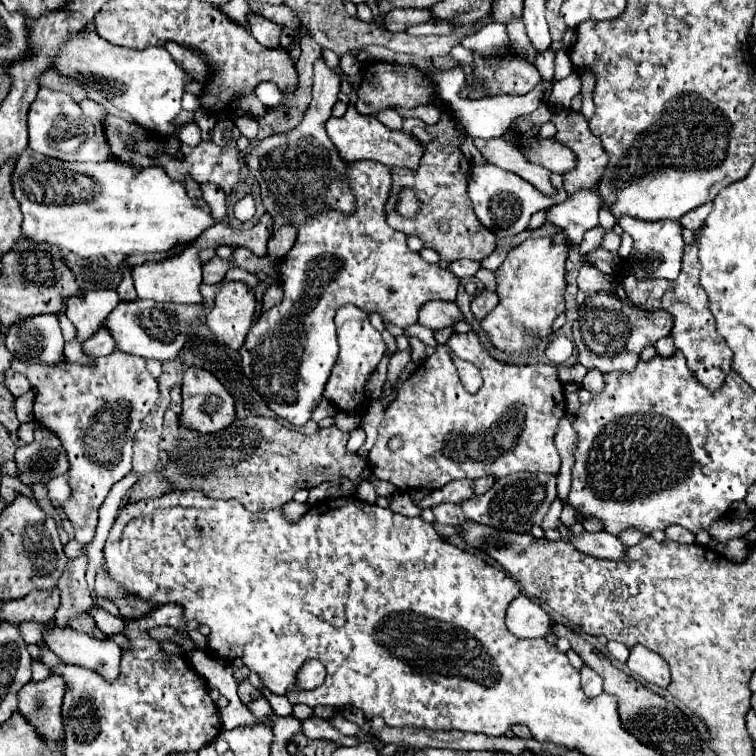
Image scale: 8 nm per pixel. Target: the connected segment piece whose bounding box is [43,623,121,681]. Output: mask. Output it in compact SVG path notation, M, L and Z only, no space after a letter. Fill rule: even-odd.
M51 623L43 641L63 663L91 667L107 681L115 681L119 675L121 647L113 641L99 641L89 633L75 631L69 625L59 627L57 623Z

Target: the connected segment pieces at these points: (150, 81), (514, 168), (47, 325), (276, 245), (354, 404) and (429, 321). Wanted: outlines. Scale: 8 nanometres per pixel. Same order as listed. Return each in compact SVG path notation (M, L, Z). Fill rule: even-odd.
M79 31L71 35L67 43L63 43L57 57L53 59L53 69L63 77L81 77L81 81L89 81L91 87L103 93L109 103L127 111L141 127L157 133L157 137L177 135L185 145L197 145L201 141L201 129L195 122L181 127L171 123L181 111L185 83L191 79L179 65L175 65L165 47L149 47L143 51L123 49L119 45L107 43L95 31Z
M501 137L499 139L489 139L489 141L485 141L485 139L473 139L473 141L475 141L475 147L483 153L485 161L489 161L491 165L497 165L505 171L517 173L519 177L527 179L531 185L535 185L545 195L555 195L555 189L549 181L551 171L529 163L515 145L507 143Z
M33 315L31 319L23 319L13 323L7 329L5 345L15 359L23 359L23 363L59 363L63 361L63 345L65 339L61 337L61 327L57 315Z
M291 224L282 226L268 241L268 255L280 259L293 247L297 238L297 230Z
M353 304L344 305L337 310L335 325L337 325L339 354L325 387L325 397L333 401L339 409L359 415L361 409L367 407L367 397L363 391L367 387L371 373L377 369L385 353L385 341L381 333L369 323L369 315L365 311L359 311L359 307Z
M431 301L425 303L419 311L419 323L425 327L431 325L455 325L463 321L463 313L459 311L459 307L455 303L447 303L447 301Z

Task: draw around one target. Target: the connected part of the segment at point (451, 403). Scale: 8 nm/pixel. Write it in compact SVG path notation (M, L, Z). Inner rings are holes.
M475 331L455 333L447 343L437 345L435 353L429 355L417 371L401 383L397 399L385 409L383 421L379 425L379 437L369 451L369 465L377 479L385 479L395 487L409 489L439 489L455 479L479 479L487 475L505 477L517 471L533 473L559 473L559 453L555 449L553 437L559 419L565 415L565 393L557 379L557 367L547 363L537 365L509 365L493 359L485 349L483 341ZM453 355L471 361L479 367L483 375L483 387L479 393L471 395L459 381L457 369L453 365ZM401 437L403 445L397 451L389 449L389 441Z

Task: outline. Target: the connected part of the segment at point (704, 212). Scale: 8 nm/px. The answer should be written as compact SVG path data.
M711 203L703 205L703 207L697 207L695 211L691 211L691 215L683 215L683 219L679 219L679 223L681 223L685 229L695 231L695 229L699 229L699 227L705 223L709 211L711 211Z

